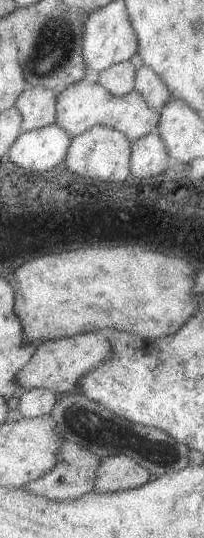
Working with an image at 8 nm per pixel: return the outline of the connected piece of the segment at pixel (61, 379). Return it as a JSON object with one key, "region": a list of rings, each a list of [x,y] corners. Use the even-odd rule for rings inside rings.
{"region":[[[104,331],[88,332],[56,340],[48,339],[37,343],[37,352],[33,359],[25,365],[24,371],[18,373],[18,385],[26,391],[46,388],[63,397],[75,393],[81,377],[96,369],[104,361],[108,361],[110,355],[112,355],[112,343],[108,343]]]}

